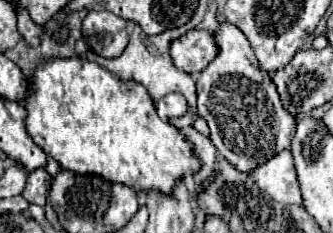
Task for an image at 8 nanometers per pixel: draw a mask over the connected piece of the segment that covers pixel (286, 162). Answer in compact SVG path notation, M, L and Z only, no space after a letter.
M282 151L280 155L262 163L250 177L272 199L284 205L302 205L302 193L290 151Z

